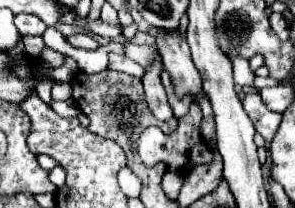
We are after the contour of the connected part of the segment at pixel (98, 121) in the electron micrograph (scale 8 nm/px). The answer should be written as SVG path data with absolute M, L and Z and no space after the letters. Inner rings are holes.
M78 70L78 74L72 80L72 92L74 92L74 100L76 100L78 108L90 118L88 128L102 138L114 138L124 148L124 152L128 152L130 144L132 146L136 144L136 138L148 126L158 126L164 134L170 134L178 128L176 120L160 122L160 120L154 118L154 114L150 112L150 108L144 100L144 90L142 90L140 78L134 78L130 74L110 72L110 70L102 70L102 72L96 72L96 74L86 74L86 72ZM122 102L124 102L124 116L122 116ZM118 112L120 112L120 118L118 118ZM112 124L116 124L118 128L114 130Z

